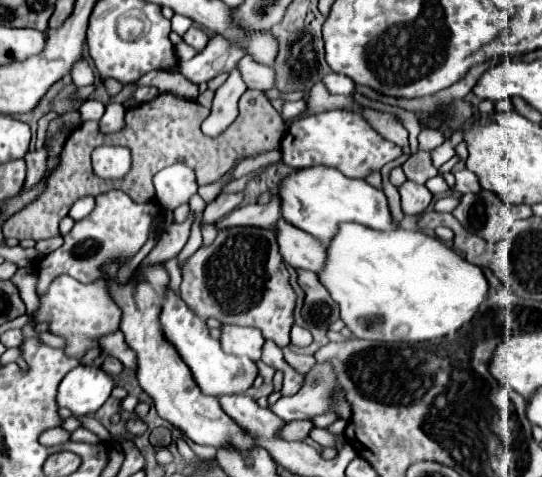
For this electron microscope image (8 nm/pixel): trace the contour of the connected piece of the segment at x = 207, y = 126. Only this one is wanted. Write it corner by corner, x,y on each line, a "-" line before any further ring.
235,67
229,73
229,79
225,81
225,85
221,85
215,91
211,115
201,125
205,135
213,135
215,137
215,135
223,133
223,129
227,129
227,125
231,125
235,121
235,117
239,113
237,101
245,93
245,89
247,89
247,85
241,79
241,71

